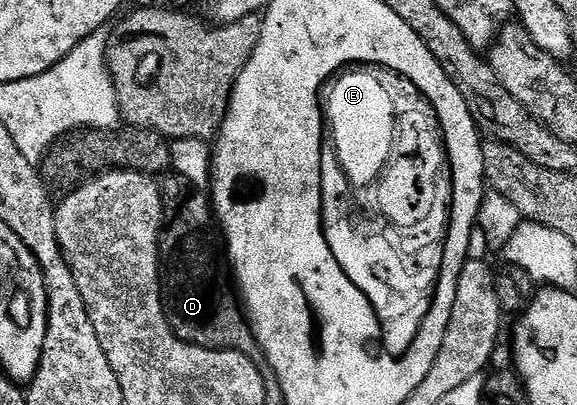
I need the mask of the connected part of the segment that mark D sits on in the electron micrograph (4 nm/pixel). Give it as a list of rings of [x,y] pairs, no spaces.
[[[174,172],[162,176],[159,184],[163,206],[159,243],[161,300],[165,303],[169,326],[188,345],[198,345],[204,349],[230,349],[254,359],[260,358],[262,351],[257,336],[253,334],[242,306],[235,297],[233,302],[229,294],[231,281],[223,260],[223,234],[210,198]]]

